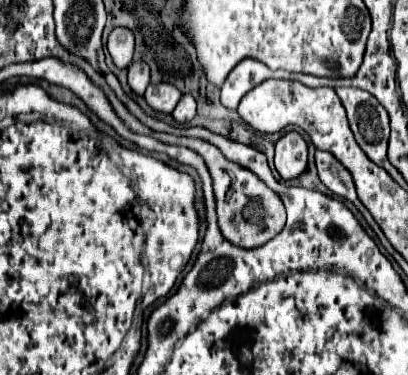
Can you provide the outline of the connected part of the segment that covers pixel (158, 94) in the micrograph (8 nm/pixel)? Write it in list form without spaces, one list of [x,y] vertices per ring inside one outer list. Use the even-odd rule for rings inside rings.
[[[159,83],[159,85],[149,85],[147,91],[145,91],[145,101],[147,105],[153,109],[153,111],[159,111],[159,113],[171,113],[179,99],[181,99],[181,93],[175,85],[169,85],[169,83]]]

